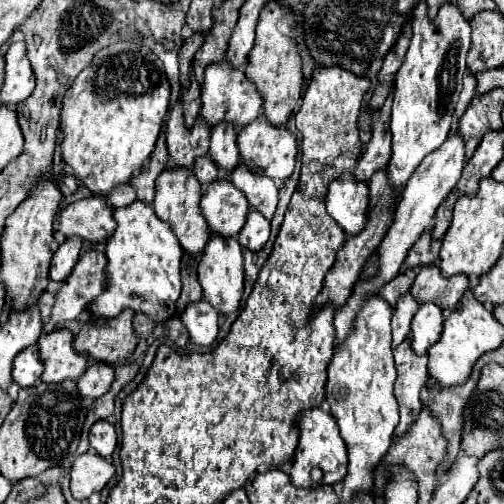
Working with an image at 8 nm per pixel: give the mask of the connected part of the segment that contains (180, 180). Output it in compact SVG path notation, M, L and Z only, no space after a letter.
M174 166L172 170L164 170L158 178L156 178L156 196L152 202L154 212L158 214L160 220L168 222L170 228L174 230L174 234L180 240L180 246L186 254L190 256L200 256L206 248L206 242L210 240L210 232L208 232L208 224L200 212L200 184L194 178L194 174L188 168L178 168Z

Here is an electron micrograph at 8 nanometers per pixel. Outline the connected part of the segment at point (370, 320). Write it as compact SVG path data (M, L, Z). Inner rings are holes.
M368 294L364 306L354 318L350 336L336 344L334 356L328 364L326 400L348 446L348 474L344 478L342 496L344 500L352 500L356 494L372 490L374 464L378 464L386 454L398 424L398 402L394 398L396 368L390 334L392 312L394 308L380 294Z

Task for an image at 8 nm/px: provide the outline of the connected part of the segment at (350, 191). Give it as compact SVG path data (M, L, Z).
M344 172L344 176L338 176L328 184L324 204L336 224L348 236L354 236L366 226L368 186L356 182L350 172Z

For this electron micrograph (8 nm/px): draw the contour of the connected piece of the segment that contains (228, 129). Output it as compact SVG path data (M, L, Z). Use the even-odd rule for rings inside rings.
M218 124L212 128L210 136L210 150L208 150L210 160L218 164L218 168L232 172L232 168L238 166L240 154L238 154L238 144L236 144L236 128L230 124Z

